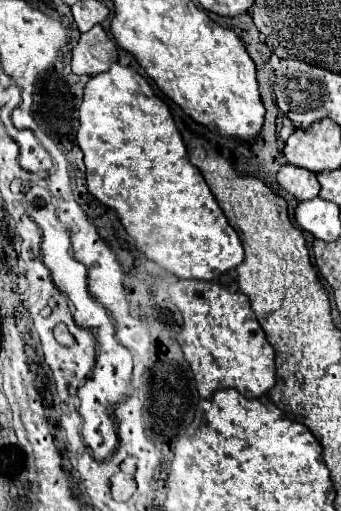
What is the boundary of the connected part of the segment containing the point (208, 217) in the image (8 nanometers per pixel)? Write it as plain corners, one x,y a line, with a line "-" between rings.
116,62
106,72
88,80
80,104
80,128
76,140
84,152
90,194
116,210
128,236
136,240
136,248
144,252
146,258
178,278
198,280
214,280
244,260
242,242
234,228
230,228
200,170
190,164
186,146
168,106
136,70

